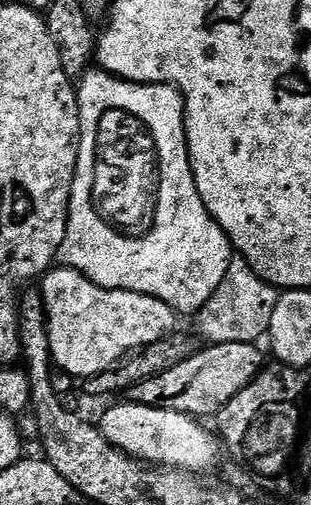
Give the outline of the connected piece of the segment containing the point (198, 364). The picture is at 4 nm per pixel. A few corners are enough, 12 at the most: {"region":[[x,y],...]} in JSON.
{"region":[[208,343],[127,390],[214,417],[265,367],[258,343]]}

